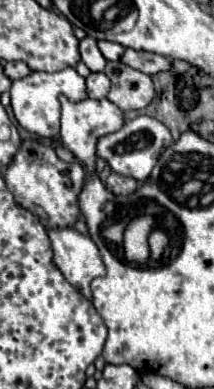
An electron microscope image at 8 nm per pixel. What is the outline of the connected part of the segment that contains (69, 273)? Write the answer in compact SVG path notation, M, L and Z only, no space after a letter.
M49 228L47 236L53 248L53 262L85 298L91 300L91 280L105 274L95 242L75 228Z

